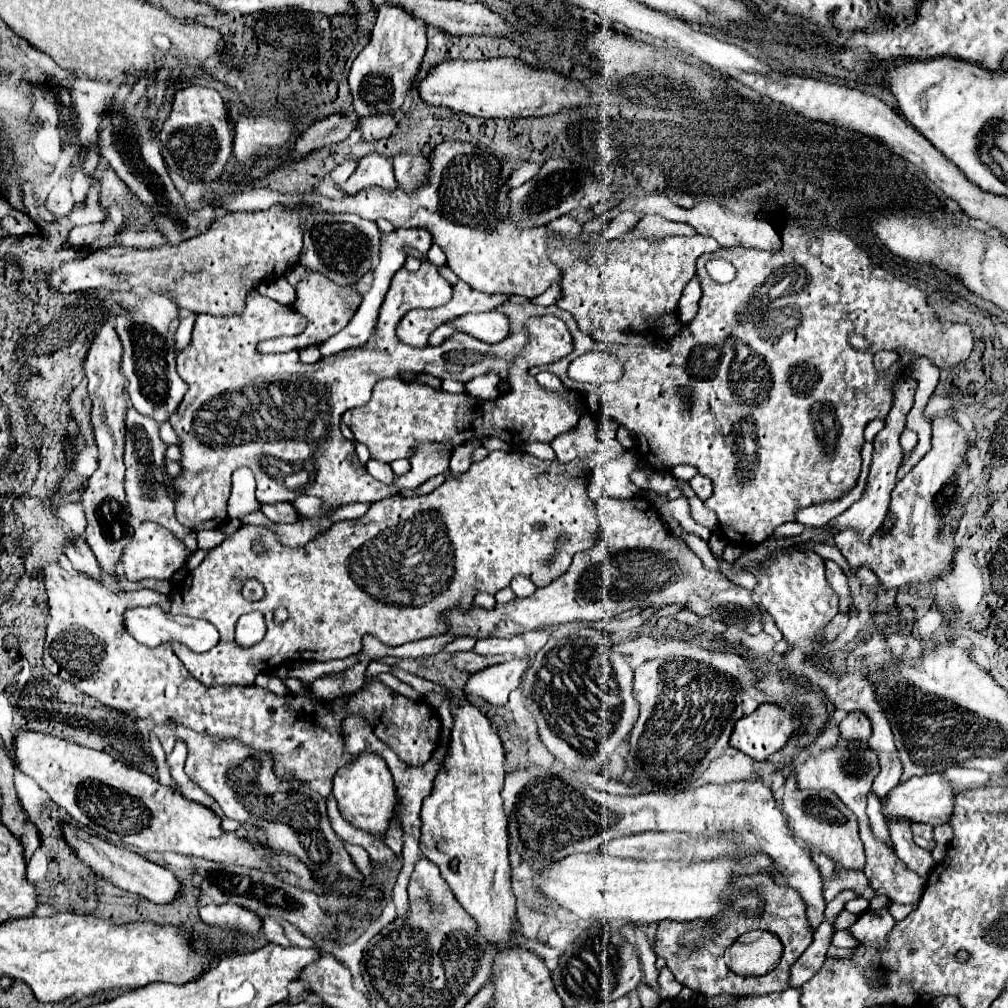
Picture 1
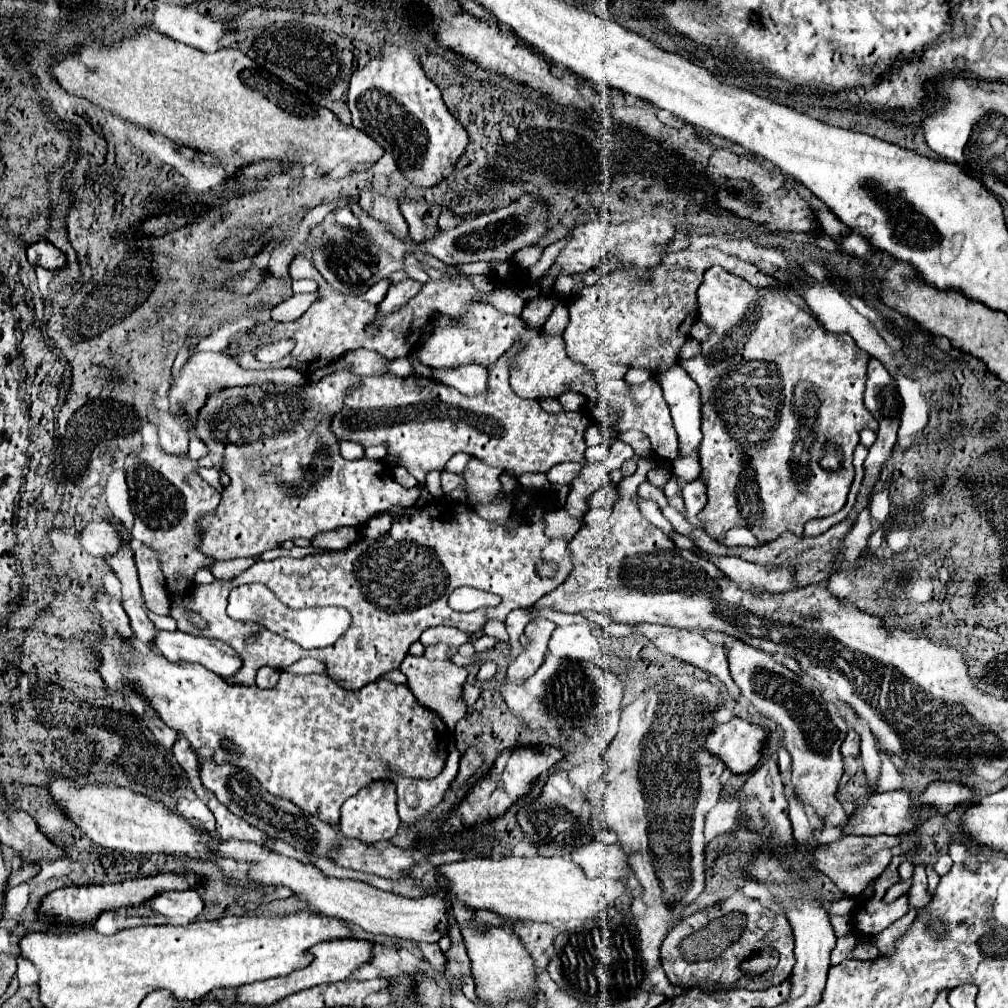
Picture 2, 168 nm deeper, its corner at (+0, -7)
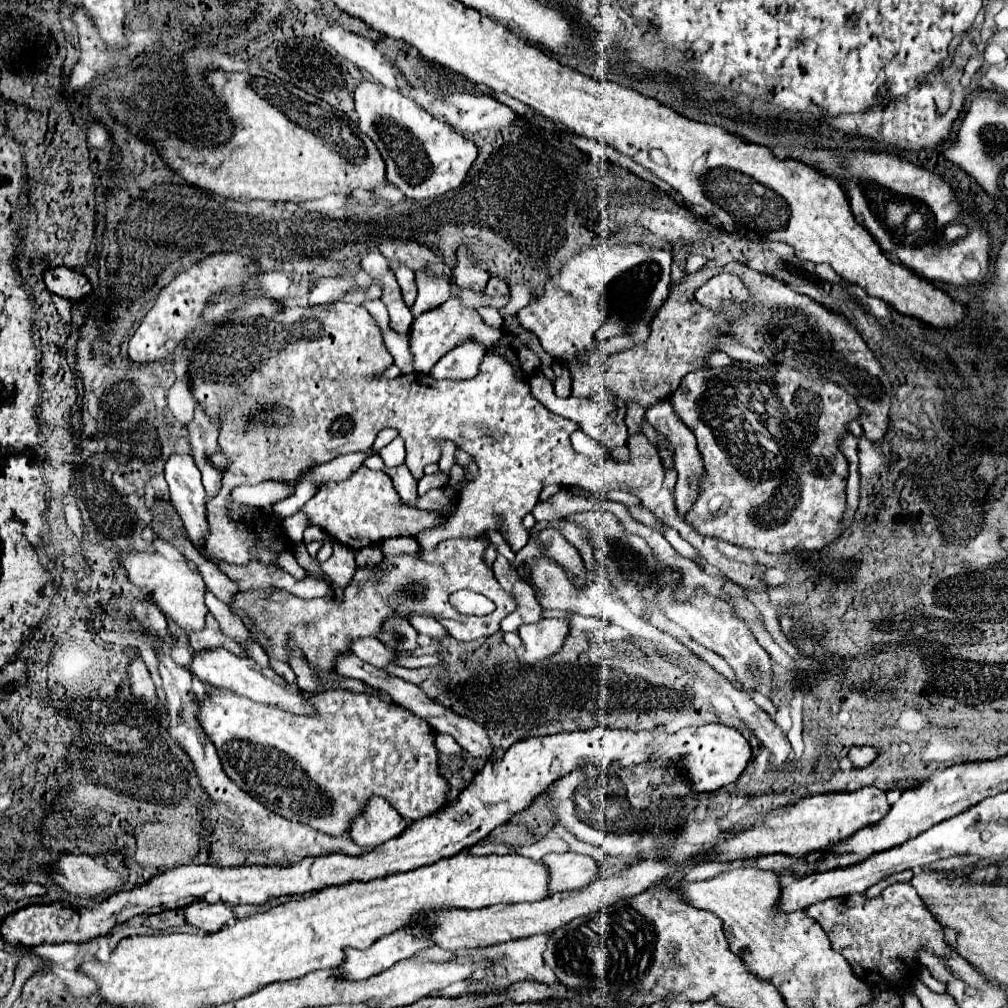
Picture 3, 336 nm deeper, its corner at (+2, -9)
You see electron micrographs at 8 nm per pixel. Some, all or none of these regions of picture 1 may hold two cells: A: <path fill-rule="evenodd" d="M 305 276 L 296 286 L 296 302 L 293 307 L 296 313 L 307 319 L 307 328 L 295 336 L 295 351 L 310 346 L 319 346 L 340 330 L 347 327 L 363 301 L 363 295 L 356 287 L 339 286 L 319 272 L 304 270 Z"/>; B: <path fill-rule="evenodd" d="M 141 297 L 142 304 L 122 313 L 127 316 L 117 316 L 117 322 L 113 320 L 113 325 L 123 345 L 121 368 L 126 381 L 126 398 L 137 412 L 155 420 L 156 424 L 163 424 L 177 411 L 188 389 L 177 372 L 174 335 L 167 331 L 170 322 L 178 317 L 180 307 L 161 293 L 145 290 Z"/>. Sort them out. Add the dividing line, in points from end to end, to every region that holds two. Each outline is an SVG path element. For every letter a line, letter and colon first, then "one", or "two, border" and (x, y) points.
A: one
B: one

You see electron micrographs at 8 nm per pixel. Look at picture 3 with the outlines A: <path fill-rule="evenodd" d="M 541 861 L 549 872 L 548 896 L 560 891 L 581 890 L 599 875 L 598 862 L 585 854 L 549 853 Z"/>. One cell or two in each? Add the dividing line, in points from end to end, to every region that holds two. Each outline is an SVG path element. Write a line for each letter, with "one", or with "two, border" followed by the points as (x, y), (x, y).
A: one

